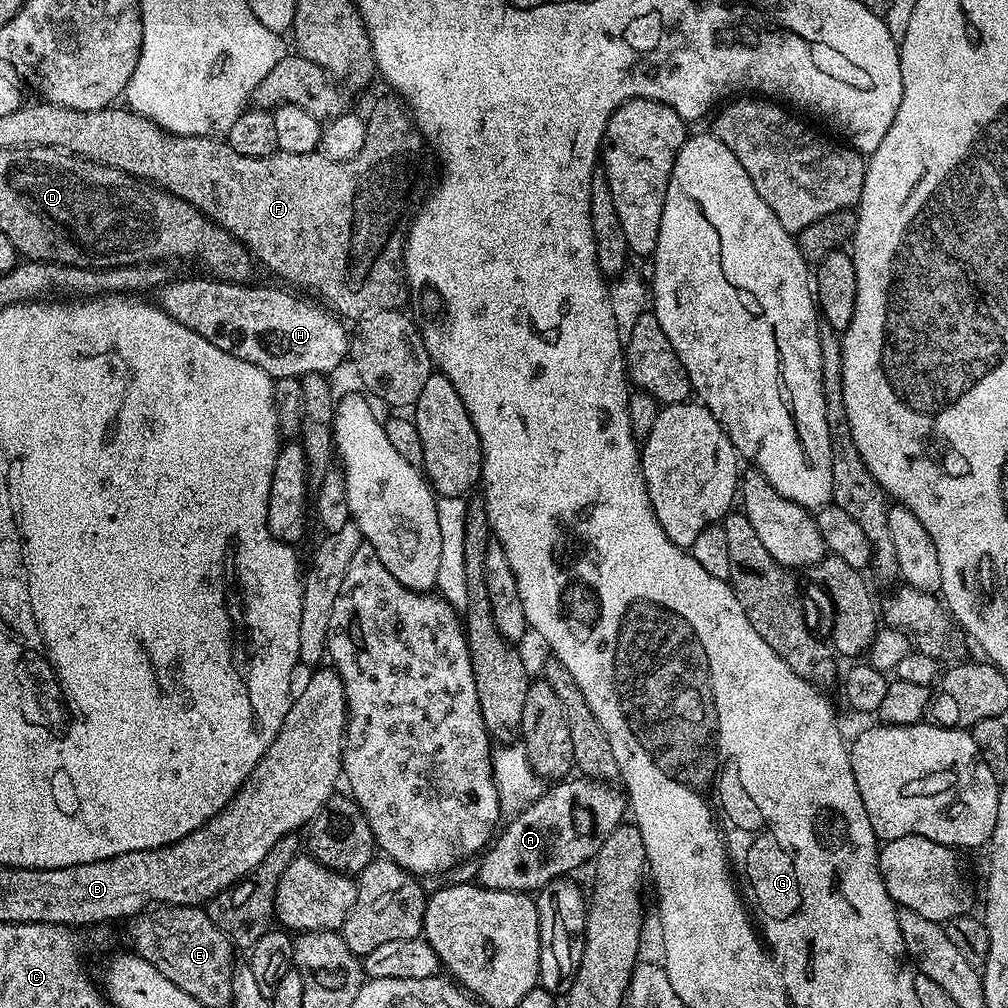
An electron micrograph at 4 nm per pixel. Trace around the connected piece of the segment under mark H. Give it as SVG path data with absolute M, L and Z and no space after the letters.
M204 278L208 280L176 280L169 279L168 283L159 289L158 307L166 314L170 314L170 318L174 318L178 322L182 322L182 326L186 326L190 330L194 330L194 334L202 334L202 338L206 338L206 342L218 346L218 350L222 350L226 354L234 354L234 358L242 358L242 362L250 362L254 366L258 366L262 370L266 370L266 374L273 378L279 376L296 376L295 378L303 378L306 376L314 376L317 374L332 374L332 371L339 366L350 352L350 332L343 328L341 317L333 314L327 307L321 306L319 303L311 304L303 295L291 296L283 287L280 288L248 288L247 283L233 282L230 280L222 280L219 278Z

